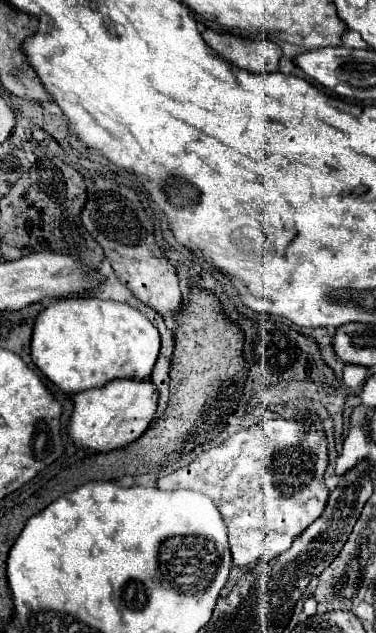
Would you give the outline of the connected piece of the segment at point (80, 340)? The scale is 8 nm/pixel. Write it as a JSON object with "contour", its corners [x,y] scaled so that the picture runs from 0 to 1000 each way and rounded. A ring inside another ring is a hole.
{"contour":[[[157,472],[98,498],[82,532],[88,573],[173,621],[269,611],[301,599],[391,599],[418,561],[412,513],[359,485],[295,472]]]}

